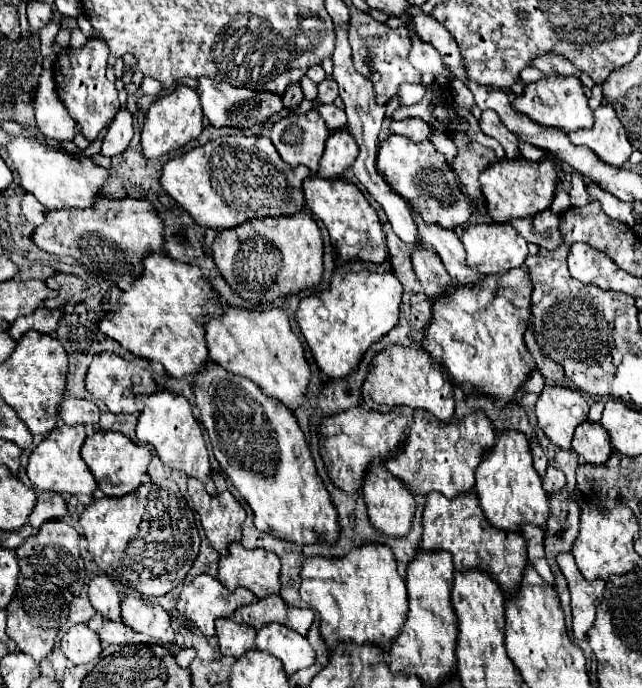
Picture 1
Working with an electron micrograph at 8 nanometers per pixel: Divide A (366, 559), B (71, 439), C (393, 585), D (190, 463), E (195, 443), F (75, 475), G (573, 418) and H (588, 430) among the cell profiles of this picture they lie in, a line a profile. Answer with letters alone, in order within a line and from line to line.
A C
B F
D E
G
H

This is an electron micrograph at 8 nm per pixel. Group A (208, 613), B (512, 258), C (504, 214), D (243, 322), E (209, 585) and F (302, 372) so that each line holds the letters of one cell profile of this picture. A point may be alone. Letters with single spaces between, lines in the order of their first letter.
A E
B
C
D F

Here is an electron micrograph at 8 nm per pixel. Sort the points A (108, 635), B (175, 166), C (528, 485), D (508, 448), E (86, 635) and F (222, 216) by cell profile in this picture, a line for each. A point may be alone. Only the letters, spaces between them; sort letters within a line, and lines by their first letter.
A
B F
C D
E

